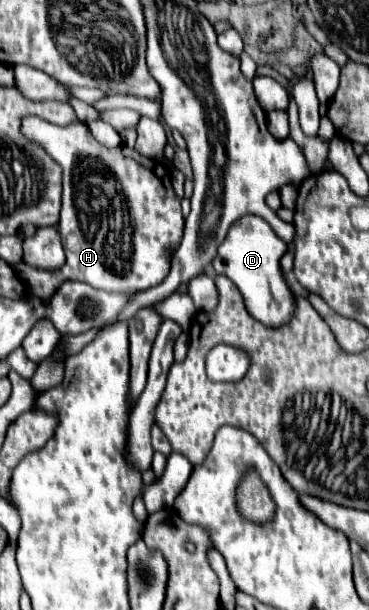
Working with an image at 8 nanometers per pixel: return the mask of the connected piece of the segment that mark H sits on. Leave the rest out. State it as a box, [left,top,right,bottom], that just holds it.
[22,117,184,295]

